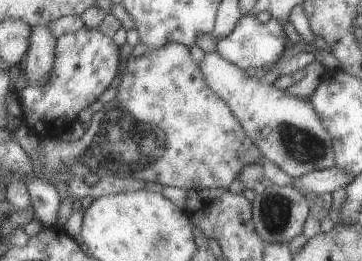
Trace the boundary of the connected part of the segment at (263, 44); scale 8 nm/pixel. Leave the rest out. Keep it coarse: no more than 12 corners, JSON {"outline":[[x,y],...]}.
{"outline":[[242,16],[216,52],[240,69],[273,67],[285,51],[281,23]]}

